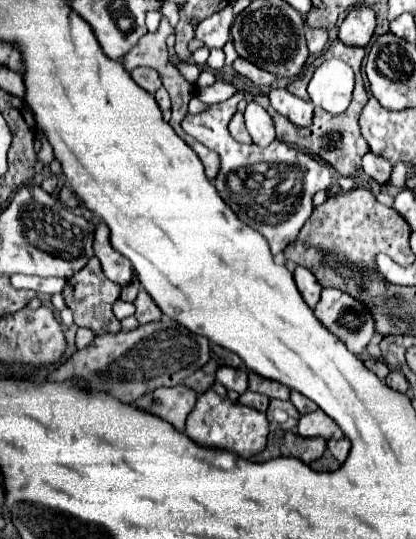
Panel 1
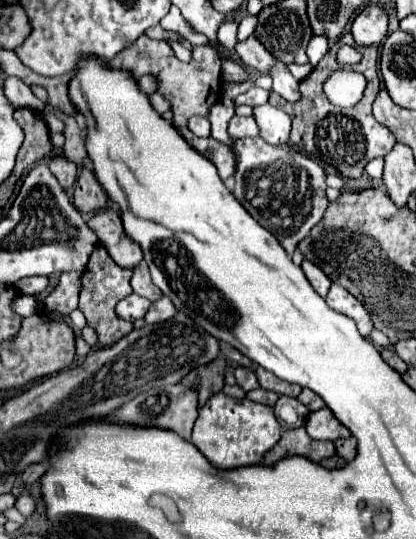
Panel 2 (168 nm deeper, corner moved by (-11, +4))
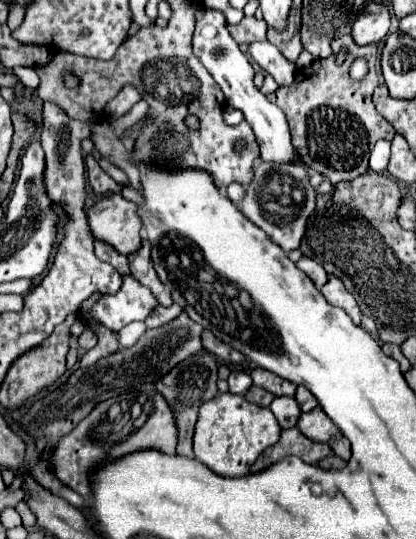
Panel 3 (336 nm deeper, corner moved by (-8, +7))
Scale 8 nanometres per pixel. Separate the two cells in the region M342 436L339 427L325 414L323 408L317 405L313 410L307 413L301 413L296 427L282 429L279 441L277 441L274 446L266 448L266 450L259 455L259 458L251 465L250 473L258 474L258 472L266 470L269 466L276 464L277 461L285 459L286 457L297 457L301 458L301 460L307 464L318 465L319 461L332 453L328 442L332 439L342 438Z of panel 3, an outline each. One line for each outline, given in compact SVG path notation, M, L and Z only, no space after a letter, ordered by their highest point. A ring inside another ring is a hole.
M320 405L307 413L301 413L296 427L301 434L314 442L328 443L343 436L339 427L325 414Z
M299 428L282 429L279 441L259 455L259 458L251 465L250 473L258 474L286 457L297 457L307 464L318 465L319 461L330 453L332 451L328 443L310 440L301 434Z

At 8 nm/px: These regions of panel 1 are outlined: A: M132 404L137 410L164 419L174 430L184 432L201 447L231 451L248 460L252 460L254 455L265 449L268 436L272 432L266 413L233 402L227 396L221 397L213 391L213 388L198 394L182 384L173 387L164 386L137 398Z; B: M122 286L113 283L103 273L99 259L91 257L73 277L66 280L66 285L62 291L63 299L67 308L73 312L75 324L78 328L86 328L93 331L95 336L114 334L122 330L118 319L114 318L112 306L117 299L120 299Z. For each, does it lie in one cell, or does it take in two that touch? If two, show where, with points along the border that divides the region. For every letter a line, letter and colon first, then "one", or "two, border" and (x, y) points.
A: two, border (198, 394), (194, 406), (185, 420), (184, 431)
B: one

